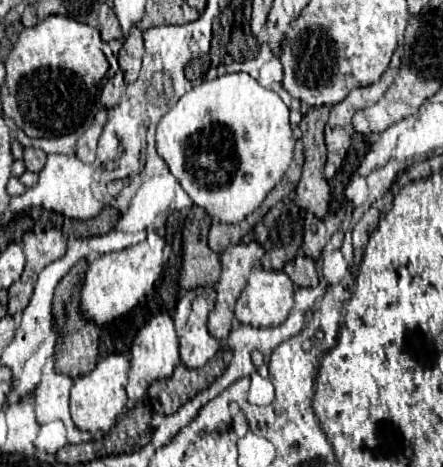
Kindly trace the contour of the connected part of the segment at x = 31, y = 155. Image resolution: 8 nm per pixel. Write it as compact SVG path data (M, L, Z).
M24 148L24 164L30 172L40 172L42 164L46 164L46 154L38 148Z

